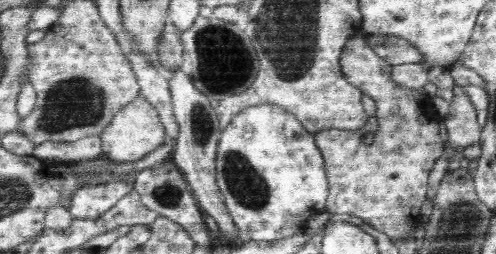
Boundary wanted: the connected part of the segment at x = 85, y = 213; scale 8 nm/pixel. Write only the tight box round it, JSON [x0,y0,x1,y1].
[69,181,134,220]

